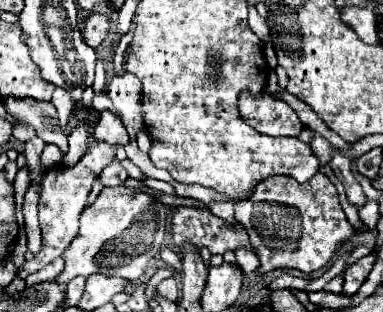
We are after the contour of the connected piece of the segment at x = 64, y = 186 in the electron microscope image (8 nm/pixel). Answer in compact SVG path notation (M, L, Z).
M95 142L95 146L89 148L89 152L73 166L73 168L63 168L55 166L43 174L43 190L41 190L41 200L39 200L39 220L41 220L41 232L43 232L43 246L35 254L33 260L25 262L19 268L19 278L25 280L29 274L41 270L55 258L59 258L65 248L71 244L71 240L77 236L79 230L79 216L87 206L87 196L91 192L93 182L101 174L101 170L115 160L115 146L105 144L105 142Z

